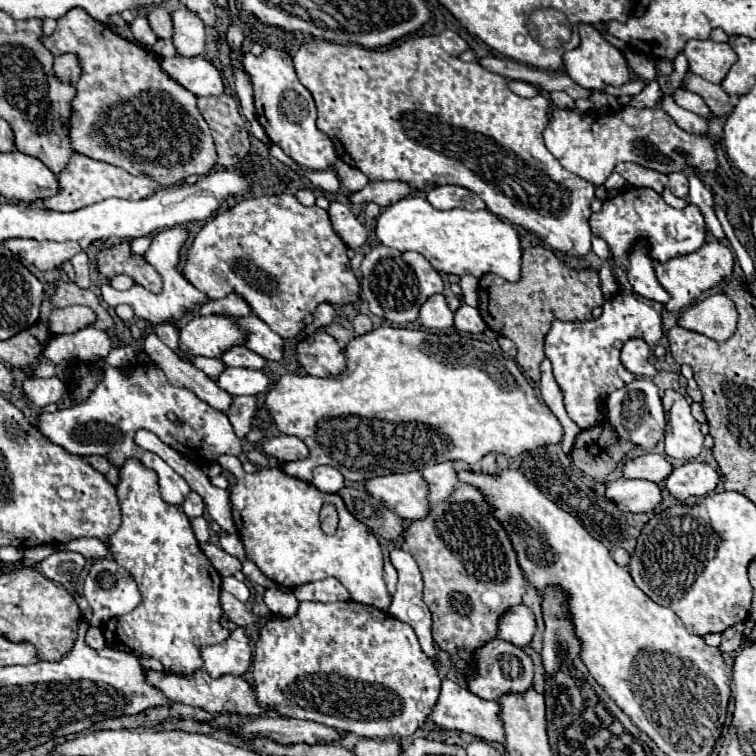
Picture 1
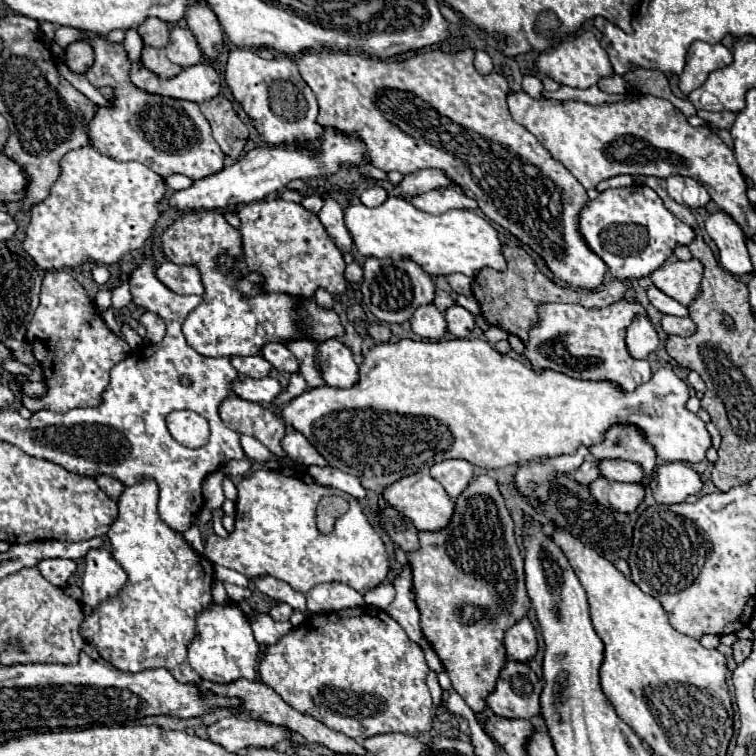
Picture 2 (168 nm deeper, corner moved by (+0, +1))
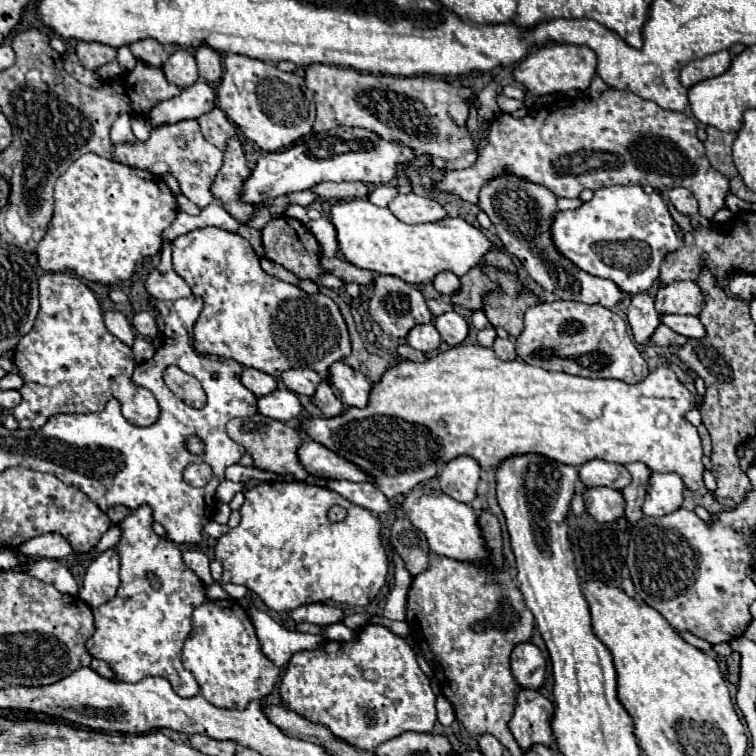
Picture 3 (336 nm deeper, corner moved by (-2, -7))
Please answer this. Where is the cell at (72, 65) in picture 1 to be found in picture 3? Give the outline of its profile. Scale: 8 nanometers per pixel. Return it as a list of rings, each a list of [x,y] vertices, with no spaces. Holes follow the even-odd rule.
[[[79,42],[77,56],[85,68],[97,70],[99,66],[113,62],[117,58],[117,48],[101,44],[101,42]]]

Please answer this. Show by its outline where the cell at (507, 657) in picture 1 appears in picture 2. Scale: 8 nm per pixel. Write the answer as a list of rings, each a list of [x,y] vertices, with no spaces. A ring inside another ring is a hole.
[[[507,660],[499,672],[495,690],[487,696],[487,706],[497,716],[533,718],[539,716],[541,690],[541,680],[527,664]]]

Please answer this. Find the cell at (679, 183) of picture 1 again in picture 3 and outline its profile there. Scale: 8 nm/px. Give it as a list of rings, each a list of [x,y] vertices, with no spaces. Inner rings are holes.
[[[673,188],[673,190],[669,190],[669,200],[677,208],[677,212],[681,212],[681,214],[691,216],[691,214],[697,212],[697,200],[687,188]]]

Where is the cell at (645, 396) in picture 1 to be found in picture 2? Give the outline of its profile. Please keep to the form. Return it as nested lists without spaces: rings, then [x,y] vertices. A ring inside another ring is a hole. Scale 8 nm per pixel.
[[[611,424],[607,432],[603,434],[603,440],[599,444],[591,446],[591,454],[597,460],[629,460],[637,462],[645,470],[643,486],[647,486],[647,478],[651,476],[651,470],[657,464],[655,448],[647,444],[647,436],[635,428],[635,424]]]

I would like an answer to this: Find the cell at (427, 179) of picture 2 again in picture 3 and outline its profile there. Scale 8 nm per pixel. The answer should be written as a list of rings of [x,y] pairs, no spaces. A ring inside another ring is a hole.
[[[605,90],[599,98],[577,98],[577,100],[559,100],[549,108],[539,110],[535,116],[525,116],[515,120],[509,114],[499,114],[491,124],[489,144],[479,152],[475,164],[465,170],[447,172],[437,186],[443,192],[457,194],[459,198],[477,204],[479,190],[483,184],[497,176],[521,176],[521,180],[529,180],[533,184],[541,184],[549,188],[555,196],[577,198],[581,190],[599,190],[613,184],[637,184],[637,186],[653,186],[663,192],[667,188],[683,186],[693,192],[699,202],[699,214],[707,220],[725,208],[725,194],[729,192],[729,180],[711,168],[703,142],[697,138],[695,122],[683,112],[669,112],[657,106],[655,102],[643,100],[641,96],[625,90]]]

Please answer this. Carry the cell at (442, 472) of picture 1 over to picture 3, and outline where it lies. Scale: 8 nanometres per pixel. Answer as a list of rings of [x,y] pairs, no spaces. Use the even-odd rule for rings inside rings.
[[[457,456],[453,458],[439,476],[441,490],[457,502],[469,504],[477,496],[477,482],[479,482],[481,466],[471,456]]]

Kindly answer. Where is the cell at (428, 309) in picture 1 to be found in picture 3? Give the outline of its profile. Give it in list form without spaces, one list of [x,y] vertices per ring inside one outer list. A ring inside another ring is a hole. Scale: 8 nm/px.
[[[419,324],[409,332],[407,344],[421,352],[435,352],[441,344],[441,336],[433,324]]]

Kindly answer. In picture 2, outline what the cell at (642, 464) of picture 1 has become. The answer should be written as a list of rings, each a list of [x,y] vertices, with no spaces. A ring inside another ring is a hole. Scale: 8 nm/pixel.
[[[605,460],[605,462],[599,462],[599,468],[601,468],[601,476],[613,482],[641,482],[643,480],[643,468],[627,460]]]

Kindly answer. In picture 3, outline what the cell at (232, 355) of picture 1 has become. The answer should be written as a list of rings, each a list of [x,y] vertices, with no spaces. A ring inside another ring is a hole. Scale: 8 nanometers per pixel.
[[[245,368],[241,374],[241,382],[255,394],[255,396],[265,396],[277,390],[277,380],[261,370],[255,368]]]

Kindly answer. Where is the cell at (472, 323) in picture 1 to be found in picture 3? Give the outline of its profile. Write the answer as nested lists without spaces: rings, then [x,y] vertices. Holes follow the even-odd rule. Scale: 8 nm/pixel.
[[[445,312],[445,314],[437,316],[433,326],[437,328],[441,340],[447,342],[449,346],[459,346],[465,340],[467,330],[469,330],[465,318],[459,316],[457,312]]]

